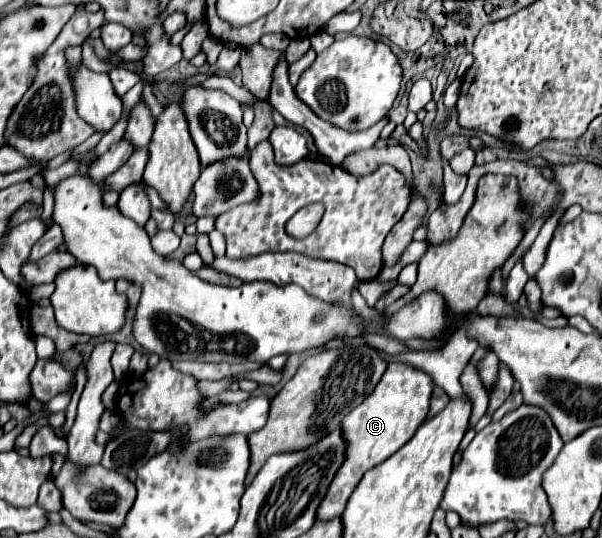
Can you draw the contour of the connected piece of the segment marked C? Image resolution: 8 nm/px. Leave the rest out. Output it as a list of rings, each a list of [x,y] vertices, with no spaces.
[[[402,362],[388,364],[374,392],[360,406],[350,410],[350,414],[346,414],[342,420],[342,440],[346,442],[346,454],[340,470],[336,472],[326,492],[326,498],[318,508],[316,514],[318,522],[328,522],[330,518],[340,516],[364,472],[390,458],[414,436],[414,432],[426,420],[430,394],[432,394],[432,378],[426,372]]]

